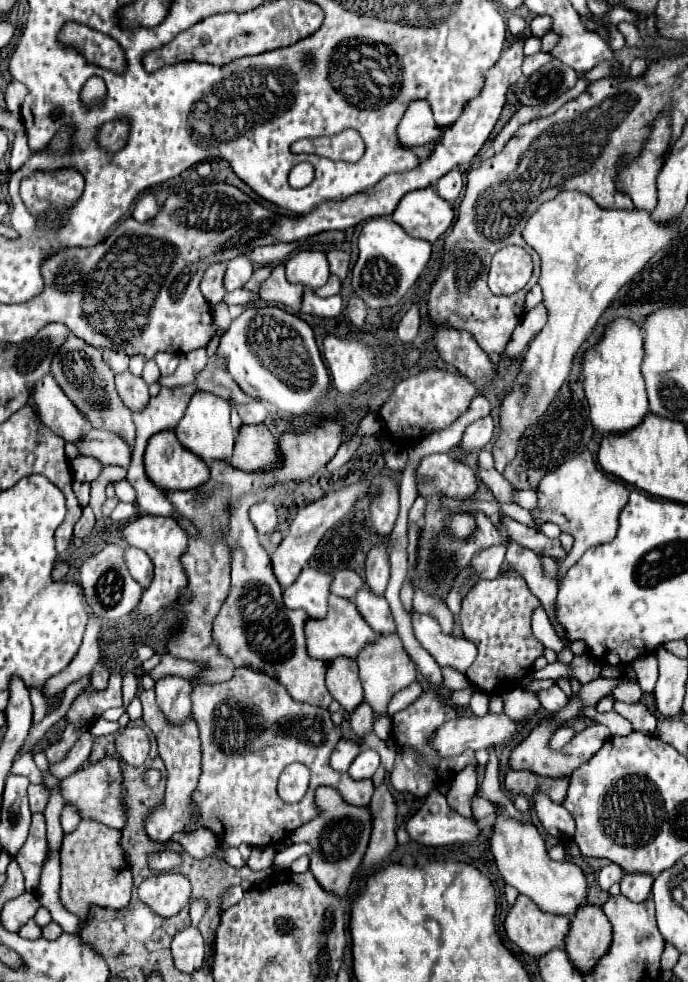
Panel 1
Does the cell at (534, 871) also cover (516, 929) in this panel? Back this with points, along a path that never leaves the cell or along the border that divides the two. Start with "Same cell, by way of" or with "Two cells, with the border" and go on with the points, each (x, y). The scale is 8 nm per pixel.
Two cells, with the border (519, 895), (531, 898), (543, 912), (552, 912), (553, 914), (562, 914), (570, 917)

